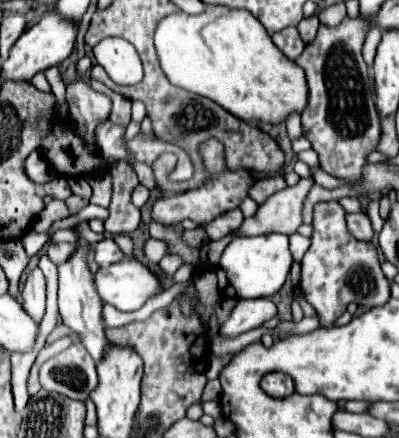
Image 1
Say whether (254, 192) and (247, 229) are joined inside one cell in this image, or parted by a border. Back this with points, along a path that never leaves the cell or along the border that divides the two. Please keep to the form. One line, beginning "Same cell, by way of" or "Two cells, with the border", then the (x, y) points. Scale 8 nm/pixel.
Two cells, with the border (259, 207), (270, 196), (288, 187)

